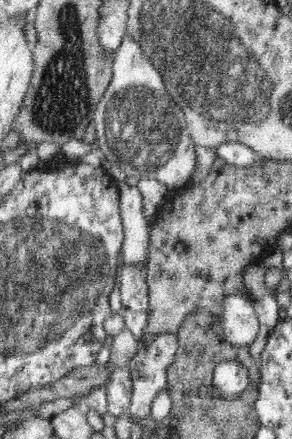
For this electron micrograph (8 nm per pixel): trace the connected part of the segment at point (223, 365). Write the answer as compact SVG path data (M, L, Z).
M237 359L224 360L216 364L212 382L223 400L233 400L250 386L248 369Z

